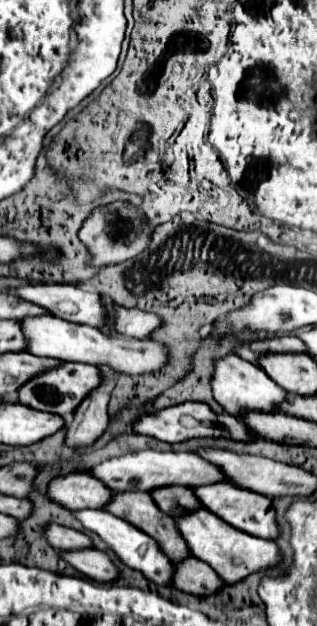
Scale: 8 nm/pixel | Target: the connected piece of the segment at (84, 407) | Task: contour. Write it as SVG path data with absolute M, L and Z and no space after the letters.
M108 364L98 366L102 374L102 384L94 388L74 410L74 420L68 426L66 444L72 448L92 444L108 424L108 400L116 386L116 370Z

